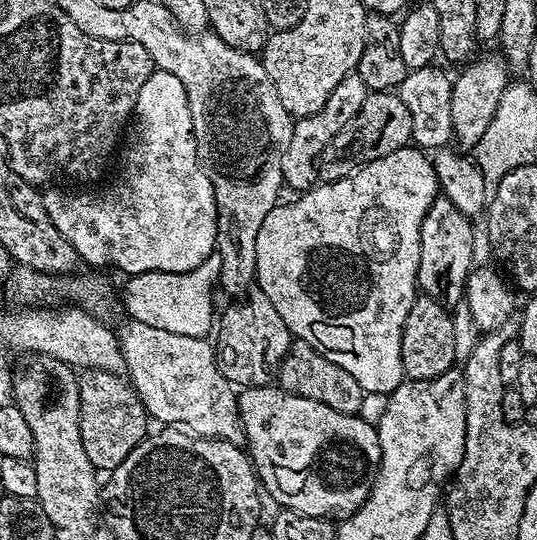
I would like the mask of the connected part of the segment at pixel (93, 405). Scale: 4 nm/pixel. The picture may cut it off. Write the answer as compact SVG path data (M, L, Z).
M91 367L78 375L80 393L80 437L84 441L84 453L92 461L95 472L109 473L118 468L140 445L148 434L146 406L123 376Z

